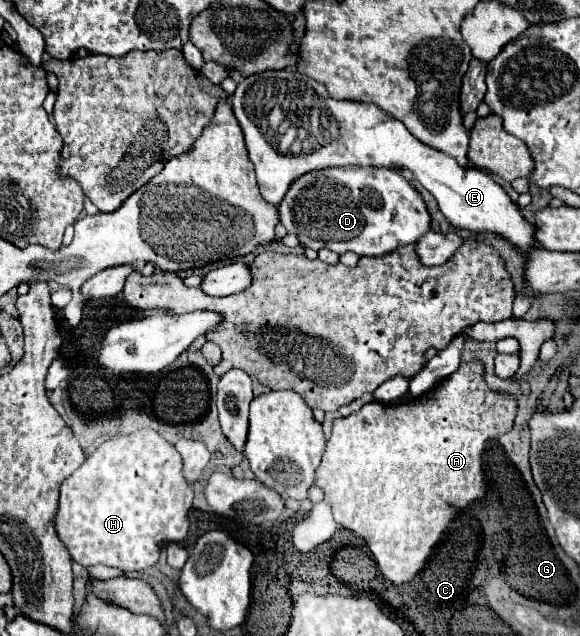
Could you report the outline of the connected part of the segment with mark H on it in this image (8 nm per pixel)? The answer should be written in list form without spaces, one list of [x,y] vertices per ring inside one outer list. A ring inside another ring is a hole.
[[[140,430],[128,436],[114,436],[100,444],[86,462],[60,486],[60,502],[54,518],[56,534],[72,560],[84,568],[94,564],[114,566],[122,572],[144,570],[158,562],[162,544],[182,542],[188,534],[188,510],[192,508],[192,486],[182,478],[182,458],[170,442],[154,430]]]

